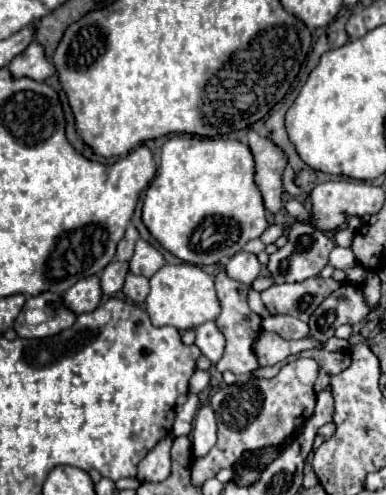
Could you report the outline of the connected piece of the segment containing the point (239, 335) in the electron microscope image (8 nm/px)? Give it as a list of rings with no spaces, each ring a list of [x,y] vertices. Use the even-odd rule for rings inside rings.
[[[220,272],[220,274],[216,276],[216,294],[218,294],[220,306],[222,306],[222,312],[220,312],[220,316],[216,318],[216,326],[220,328],[220,332],[222,332],[224,338],[226,338],[226,348],[224,348],[222,358],[216,362],[216,370],[218,370],[218,372],[230,370],[230,372],[234,372],[236,376],[252,374],[252,372],[258,368],[258,362],[256,362],[252,344],[254,344],[256,336],[260,334],[260,316],[248,308],[248,302],[246,302],[248,286],[244,286],[244,284],[232,280],[232,278],[228,278],[226,272]]]

